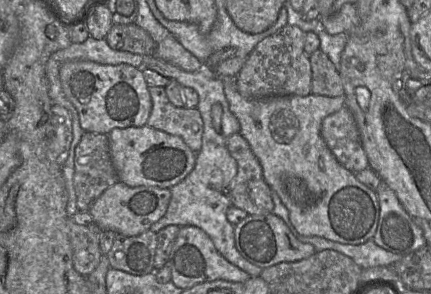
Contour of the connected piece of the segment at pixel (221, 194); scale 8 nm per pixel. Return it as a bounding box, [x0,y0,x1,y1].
[149,75,263,278]

